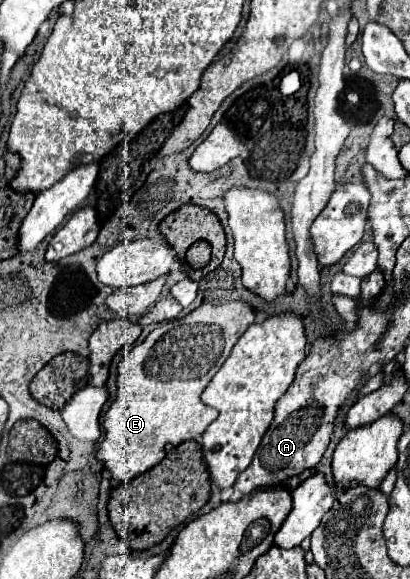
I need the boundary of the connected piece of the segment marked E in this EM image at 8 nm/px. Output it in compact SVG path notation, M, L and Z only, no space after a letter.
M247 302L221 306L203 304L185 318L163 322L119 366L119 392L105 412L105 440L97 458L111 470L113 480L129 482L165 458L165 446L197 440L217 418L217 410L201 402L201 392L227 360L239 336L255 322L257 310Z

